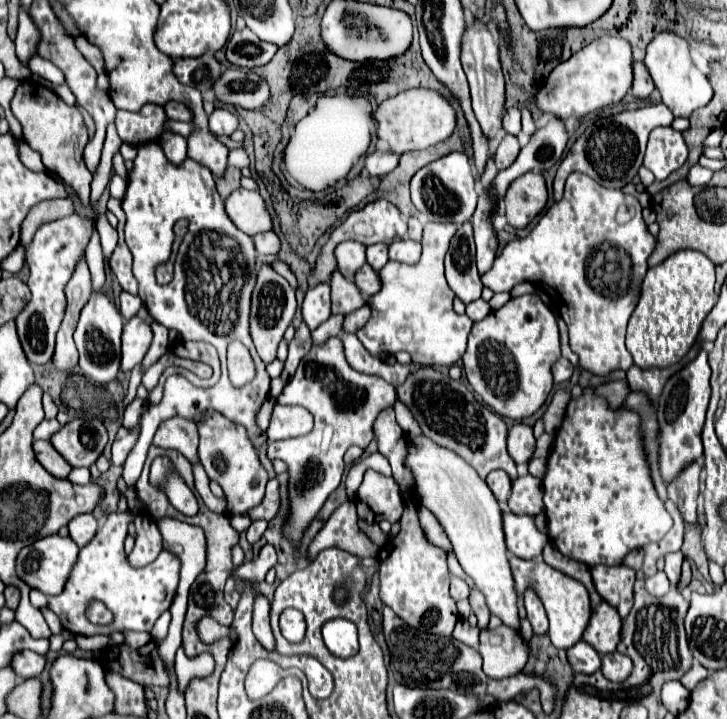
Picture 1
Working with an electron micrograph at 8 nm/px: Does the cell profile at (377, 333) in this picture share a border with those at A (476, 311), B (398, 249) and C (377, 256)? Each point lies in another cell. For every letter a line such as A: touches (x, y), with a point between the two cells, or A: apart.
A: touches (470, 318)
B: touches (410, 263)
C: touches (383, 265)

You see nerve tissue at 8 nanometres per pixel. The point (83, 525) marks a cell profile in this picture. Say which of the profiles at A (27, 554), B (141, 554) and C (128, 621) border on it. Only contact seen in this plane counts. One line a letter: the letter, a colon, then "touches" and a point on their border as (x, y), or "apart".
A: touches (74, 542)
B: apart
C: touches (92, 538)

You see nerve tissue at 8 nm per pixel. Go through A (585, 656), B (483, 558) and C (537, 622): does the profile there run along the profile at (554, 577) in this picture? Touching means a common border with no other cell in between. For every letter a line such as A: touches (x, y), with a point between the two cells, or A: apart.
A: touches (574, 645)
B: touches (512, 574)
C: touches (542, 604)

